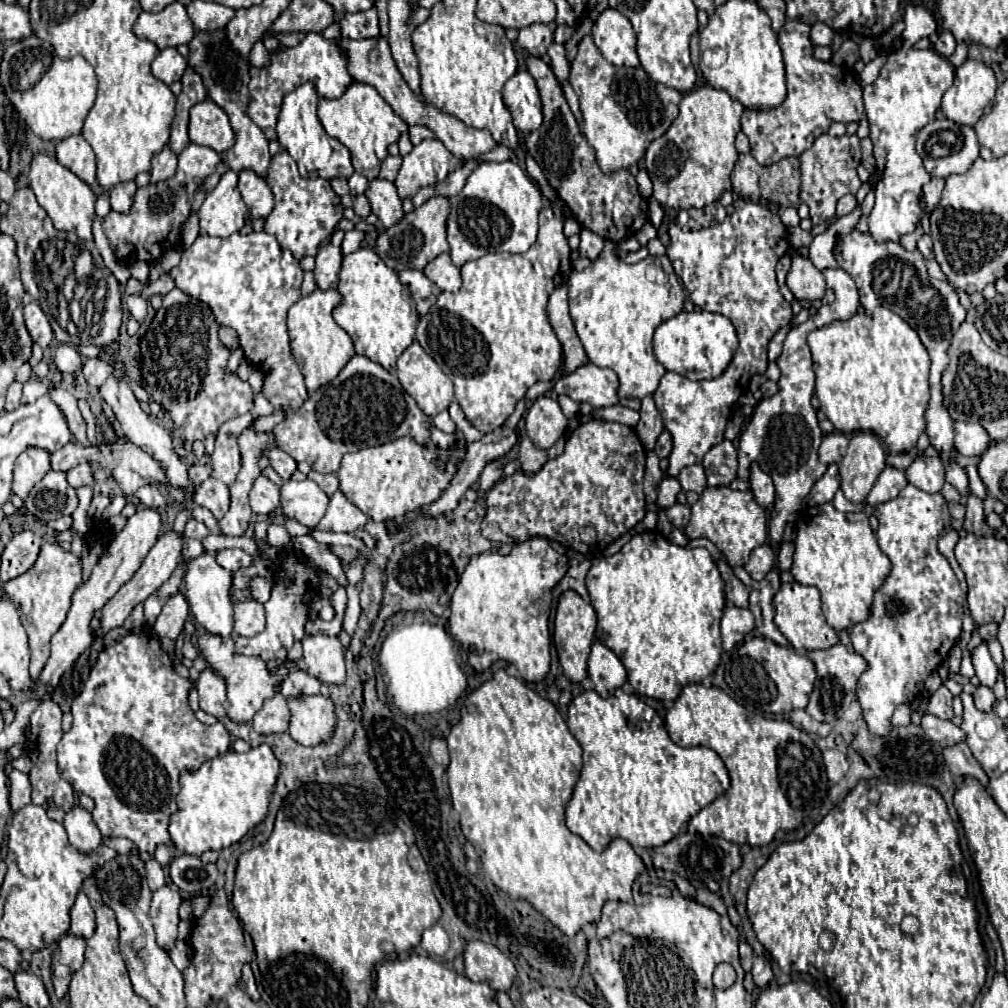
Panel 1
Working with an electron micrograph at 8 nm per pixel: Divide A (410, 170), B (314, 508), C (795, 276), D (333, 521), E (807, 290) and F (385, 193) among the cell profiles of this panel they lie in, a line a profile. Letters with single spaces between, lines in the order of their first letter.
A
B
C E
D
F

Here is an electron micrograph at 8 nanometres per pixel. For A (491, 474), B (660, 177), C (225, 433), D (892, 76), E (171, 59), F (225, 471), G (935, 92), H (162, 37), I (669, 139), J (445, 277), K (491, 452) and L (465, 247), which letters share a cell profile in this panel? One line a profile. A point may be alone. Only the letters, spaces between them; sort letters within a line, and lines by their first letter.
A
B I
C F
D G
E
H
J
K
L

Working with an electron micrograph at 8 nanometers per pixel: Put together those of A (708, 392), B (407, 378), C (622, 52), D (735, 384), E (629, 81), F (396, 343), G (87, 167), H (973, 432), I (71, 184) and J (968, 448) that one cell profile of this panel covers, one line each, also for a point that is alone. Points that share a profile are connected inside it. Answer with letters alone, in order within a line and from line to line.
A D
B
C
E
F
G
H J
I

